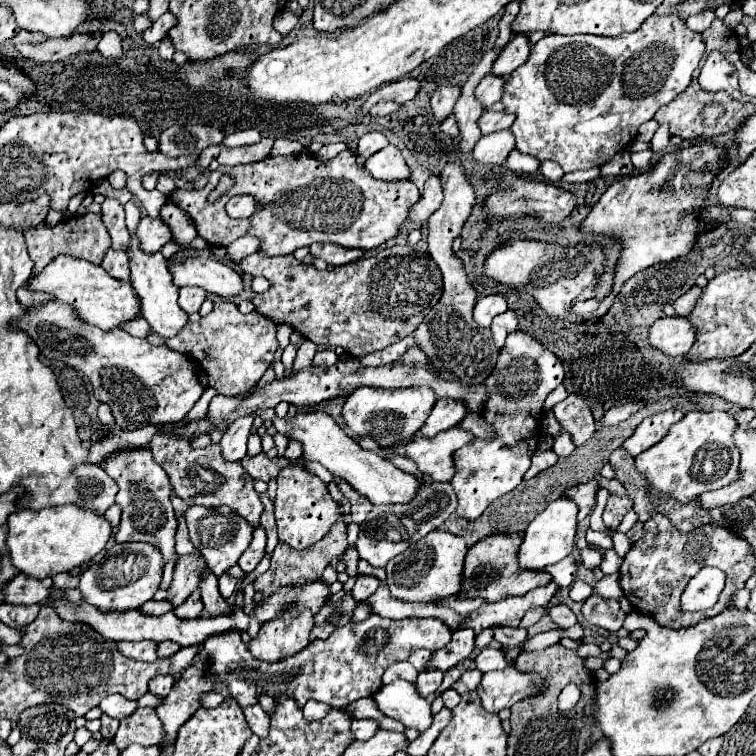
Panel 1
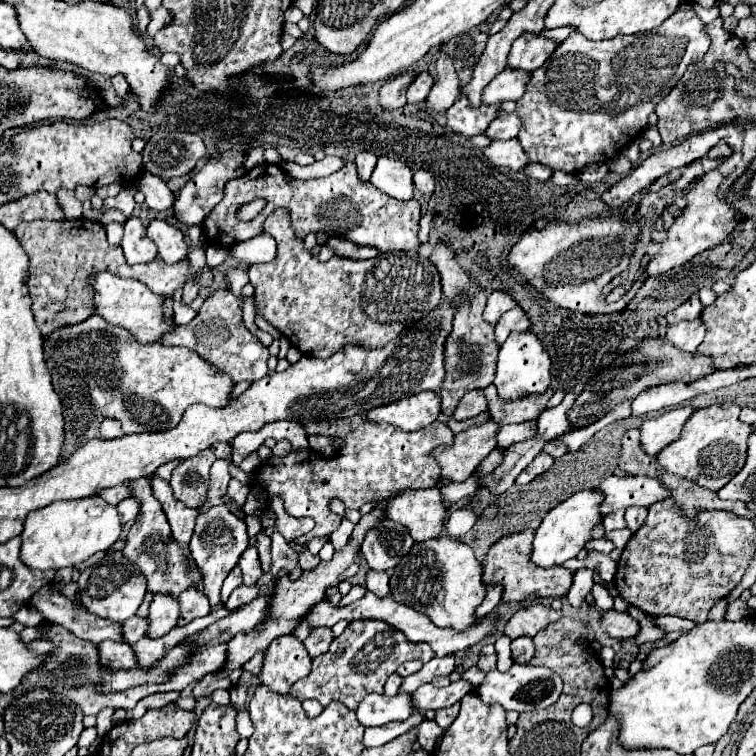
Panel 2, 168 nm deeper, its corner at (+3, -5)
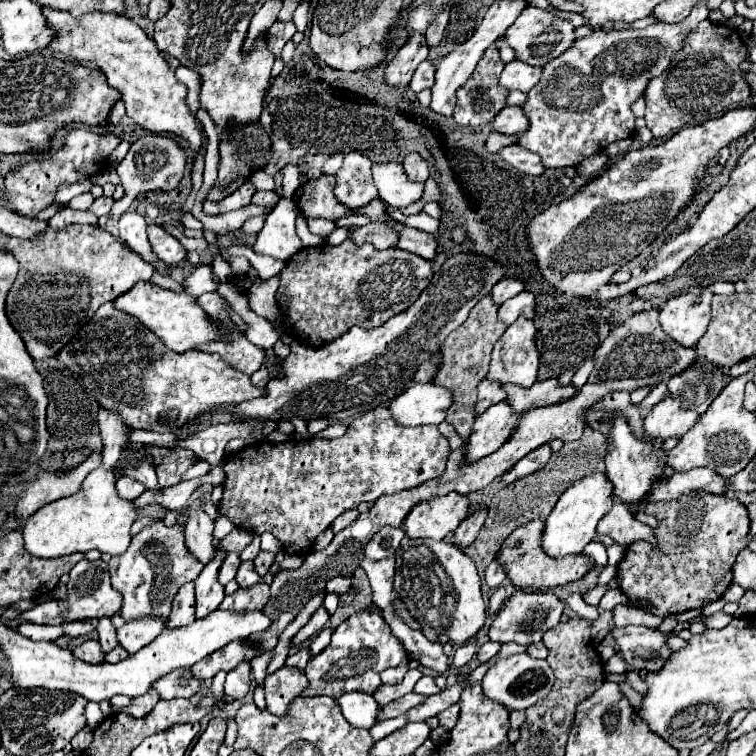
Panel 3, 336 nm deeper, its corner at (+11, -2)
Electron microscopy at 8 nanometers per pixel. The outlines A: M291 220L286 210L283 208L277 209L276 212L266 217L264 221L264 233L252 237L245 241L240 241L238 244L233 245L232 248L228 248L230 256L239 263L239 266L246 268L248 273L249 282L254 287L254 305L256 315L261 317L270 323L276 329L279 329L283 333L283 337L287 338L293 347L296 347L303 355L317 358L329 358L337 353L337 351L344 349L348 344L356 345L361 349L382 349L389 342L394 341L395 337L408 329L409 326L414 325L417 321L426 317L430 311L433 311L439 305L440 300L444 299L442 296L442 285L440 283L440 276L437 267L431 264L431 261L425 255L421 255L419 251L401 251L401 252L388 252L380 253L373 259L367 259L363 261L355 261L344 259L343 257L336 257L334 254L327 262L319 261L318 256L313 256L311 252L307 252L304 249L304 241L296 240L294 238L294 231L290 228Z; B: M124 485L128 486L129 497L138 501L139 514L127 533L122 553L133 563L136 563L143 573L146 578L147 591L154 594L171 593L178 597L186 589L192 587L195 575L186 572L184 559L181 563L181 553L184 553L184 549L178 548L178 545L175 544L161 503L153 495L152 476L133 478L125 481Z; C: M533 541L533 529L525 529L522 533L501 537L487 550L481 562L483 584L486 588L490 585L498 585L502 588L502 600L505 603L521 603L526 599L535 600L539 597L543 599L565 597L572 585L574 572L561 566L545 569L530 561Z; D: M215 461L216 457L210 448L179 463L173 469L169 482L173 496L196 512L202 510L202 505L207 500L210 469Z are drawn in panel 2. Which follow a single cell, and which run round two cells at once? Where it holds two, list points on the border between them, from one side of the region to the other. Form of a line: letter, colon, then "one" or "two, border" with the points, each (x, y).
A: two, border (264, 232), (267, 232), (275, 240), (275, 255), (269, 261), (253, 263), (246, 268)
B: one
C: one
D: one

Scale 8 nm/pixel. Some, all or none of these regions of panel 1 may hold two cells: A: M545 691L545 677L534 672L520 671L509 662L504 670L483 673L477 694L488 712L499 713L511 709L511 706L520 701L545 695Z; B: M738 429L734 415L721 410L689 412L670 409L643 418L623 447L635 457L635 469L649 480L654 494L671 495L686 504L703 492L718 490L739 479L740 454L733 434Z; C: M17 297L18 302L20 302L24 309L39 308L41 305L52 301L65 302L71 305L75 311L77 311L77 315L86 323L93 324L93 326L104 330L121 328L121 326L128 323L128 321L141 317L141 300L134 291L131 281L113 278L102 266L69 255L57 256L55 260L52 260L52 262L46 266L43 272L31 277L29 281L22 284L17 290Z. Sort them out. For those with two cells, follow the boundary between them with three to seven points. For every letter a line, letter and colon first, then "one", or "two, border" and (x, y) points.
A: one
B: two, border (685, 413), (661, 438), (634, 456)
C: two, border (29, 281), (28, 285), (33, 290), (45, 291), (51, 294), (55, 300)

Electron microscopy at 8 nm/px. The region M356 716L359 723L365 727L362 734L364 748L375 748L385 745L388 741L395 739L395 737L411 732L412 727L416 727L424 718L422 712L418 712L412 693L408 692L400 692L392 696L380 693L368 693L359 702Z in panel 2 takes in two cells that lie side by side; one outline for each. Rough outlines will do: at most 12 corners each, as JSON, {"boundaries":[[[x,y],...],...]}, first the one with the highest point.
{"boundaries":[[[368,693],[356,716],[366,727],[418,713],[412,693]],[[422,712],[405,721],[366,727],[364,748],[380,747],[411,732],[421,723]]]}

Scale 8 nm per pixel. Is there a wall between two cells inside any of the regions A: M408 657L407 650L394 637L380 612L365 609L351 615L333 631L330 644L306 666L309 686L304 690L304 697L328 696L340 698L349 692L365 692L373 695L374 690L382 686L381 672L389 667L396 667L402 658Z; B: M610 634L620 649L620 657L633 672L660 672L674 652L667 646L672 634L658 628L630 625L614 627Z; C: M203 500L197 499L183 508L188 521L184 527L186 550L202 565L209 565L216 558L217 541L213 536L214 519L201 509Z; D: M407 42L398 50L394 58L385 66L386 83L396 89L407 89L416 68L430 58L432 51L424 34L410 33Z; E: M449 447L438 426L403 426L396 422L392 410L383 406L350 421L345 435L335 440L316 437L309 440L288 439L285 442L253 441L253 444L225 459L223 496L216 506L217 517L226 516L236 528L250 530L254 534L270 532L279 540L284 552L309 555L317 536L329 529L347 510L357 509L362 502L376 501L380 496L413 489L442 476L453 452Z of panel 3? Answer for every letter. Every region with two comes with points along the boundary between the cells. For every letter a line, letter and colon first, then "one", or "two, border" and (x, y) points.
A: one
B: one
C: one
D: one
E: one

